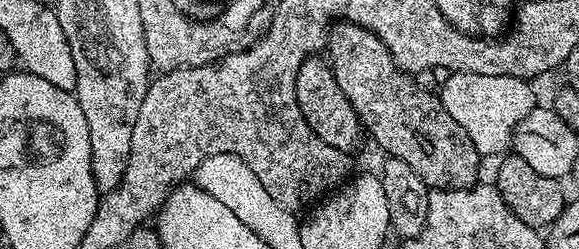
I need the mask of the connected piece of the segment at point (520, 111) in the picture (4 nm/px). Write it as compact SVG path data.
M454 72L447 79L438 88L442 106L446 106L450 118L454 118L454 122L458 122L462 130L466 130L470 142L474 142L481 157L499 157L507 153L513 143L518 122L522 122L522 118L526 118L526 114L530 114L537 107L538 100L532 93L533 85L527 80L509 76L469 72Z

